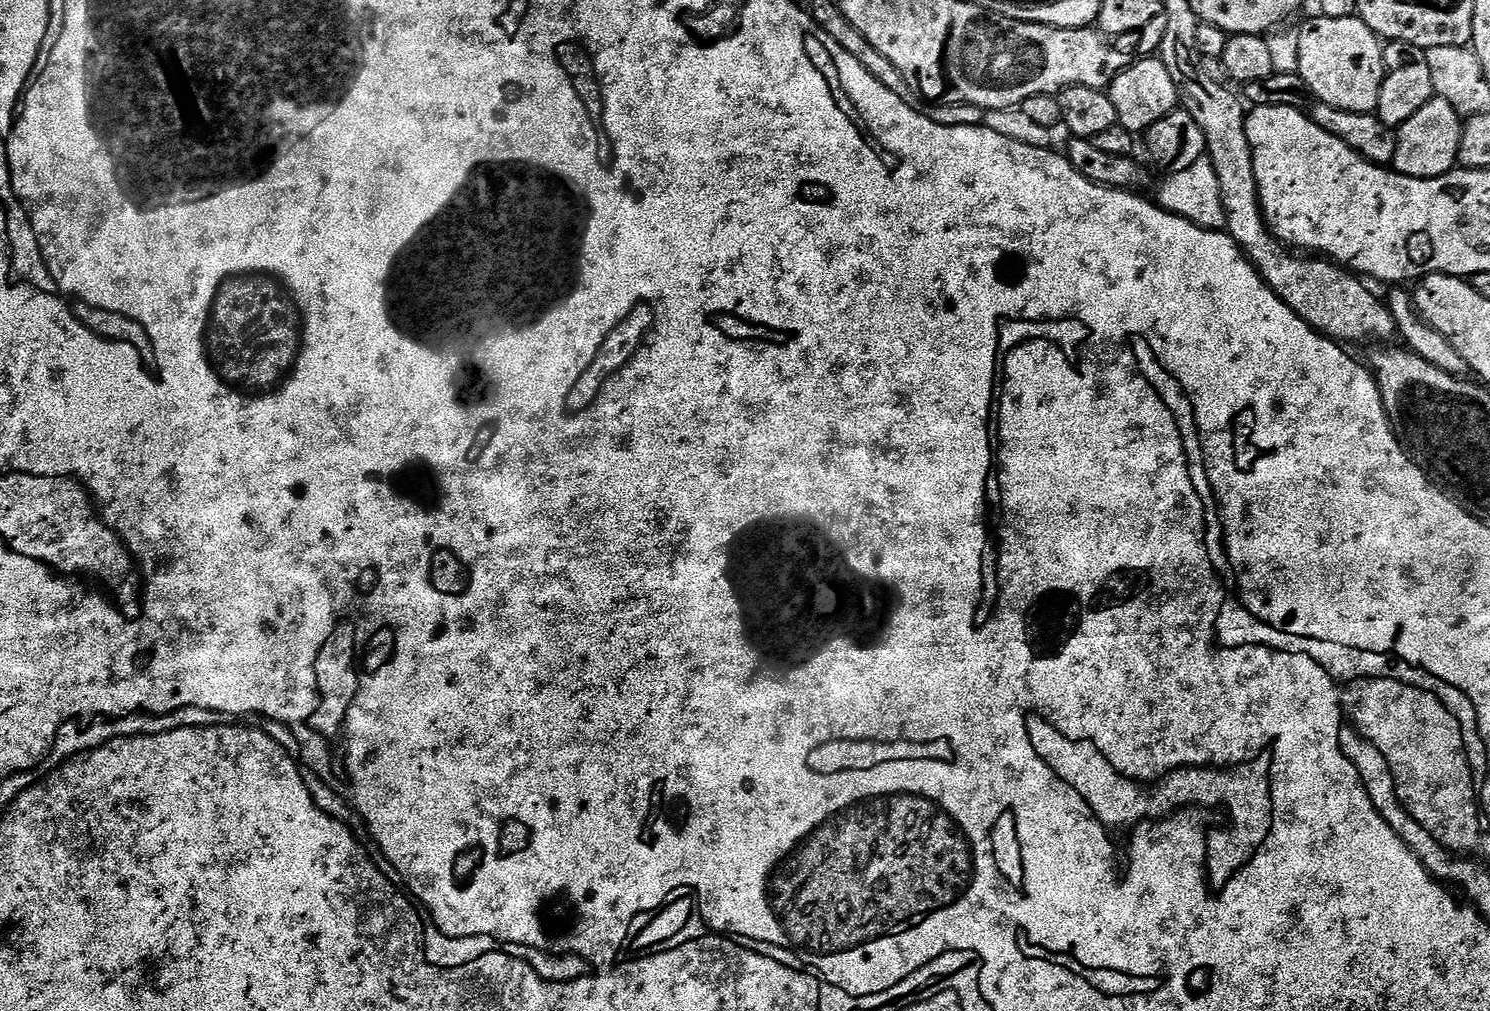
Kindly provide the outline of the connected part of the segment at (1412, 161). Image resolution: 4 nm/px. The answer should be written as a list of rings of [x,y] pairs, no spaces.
[[[1433,98],[1414,114],[1405,124],[1400,125],[1396,132],[1395,171],[1403,176],[1413,176],[1429,180],[1435,176],[1445,176],[1457,167],[1460,159],[1460,129],[1462,118],[1450,106],[1450,102]]]

